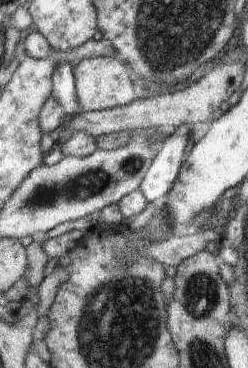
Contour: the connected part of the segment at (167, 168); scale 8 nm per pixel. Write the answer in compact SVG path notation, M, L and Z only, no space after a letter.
M177 127L172 135L164 138L162 141L161 151L159 151L157 157L153 159L151 167L149 167L147 173L145 173L141 185L139 186L139 191L143 194L143 197L145 197L148 203L158 203L171 191L171 187L173 187L173 183L175 183L179 175L185 155L187 154L187 145L190 141L189 137L191 133L192 130L189 129L189 127Z

